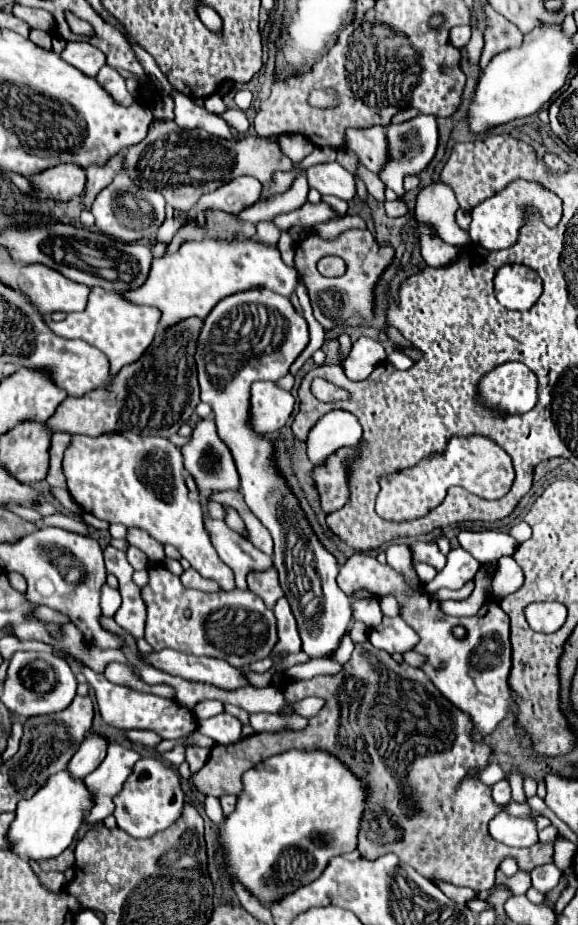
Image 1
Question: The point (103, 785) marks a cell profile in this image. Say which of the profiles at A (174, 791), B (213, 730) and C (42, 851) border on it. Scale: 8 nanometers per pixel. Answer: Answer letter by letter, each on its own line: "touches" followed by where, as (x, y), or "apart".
A: touches (123, 785)
B: apart
C: touches (92, 796)

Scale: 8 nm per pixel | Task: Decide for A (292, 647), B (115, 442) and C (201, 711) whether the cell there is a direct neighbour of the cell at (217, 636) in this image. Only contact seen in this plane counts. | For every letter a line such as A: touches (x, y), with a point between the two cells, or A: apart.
A: touches (277, 631)
B: touches (228, 591)
C: apart

